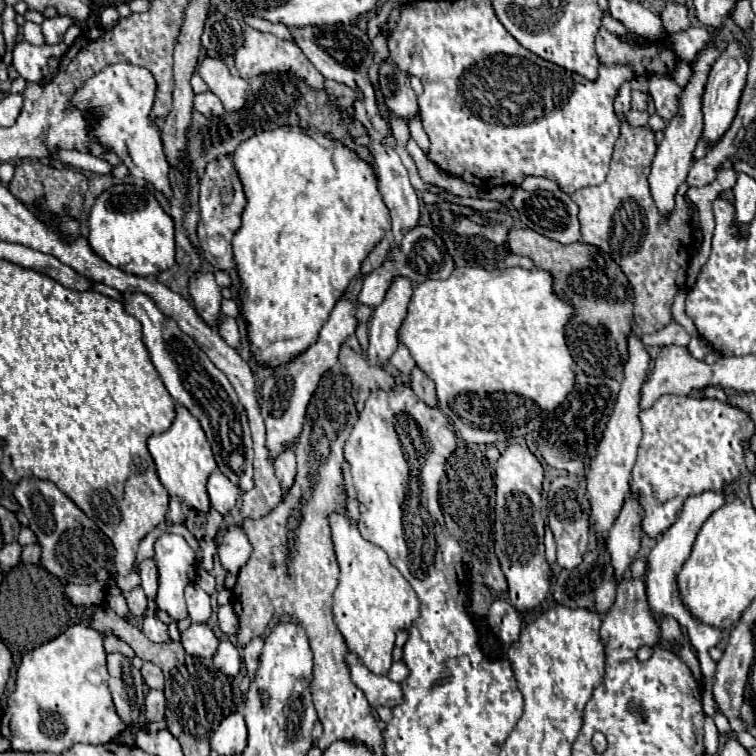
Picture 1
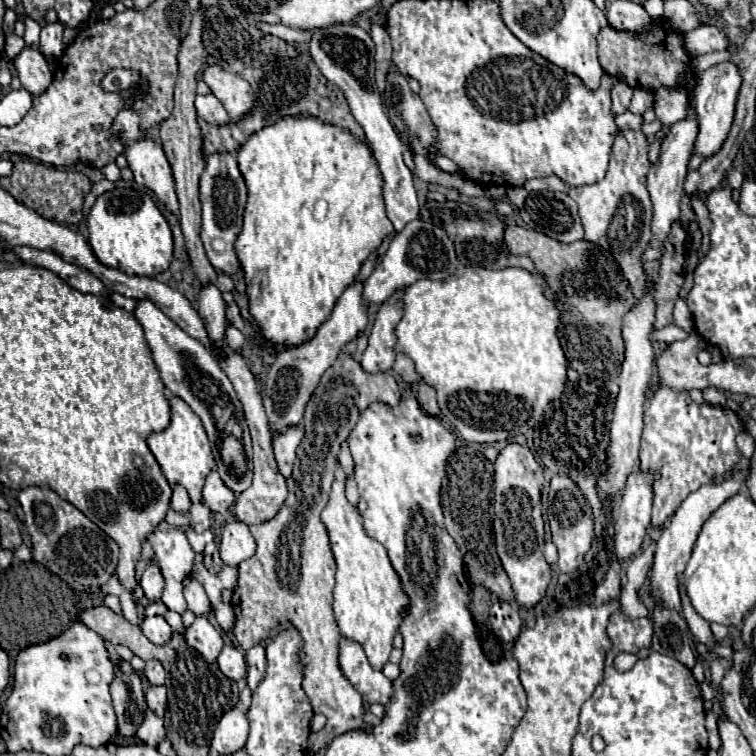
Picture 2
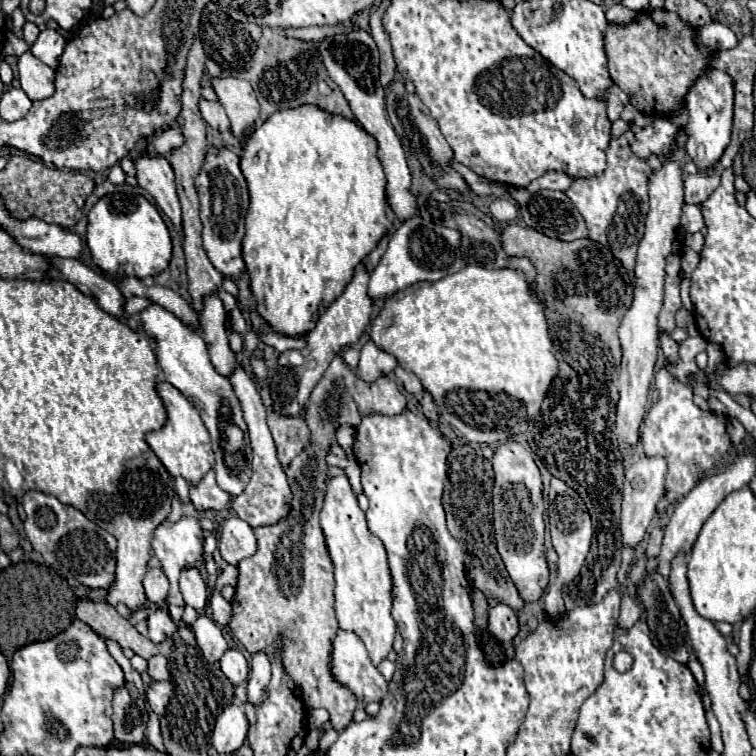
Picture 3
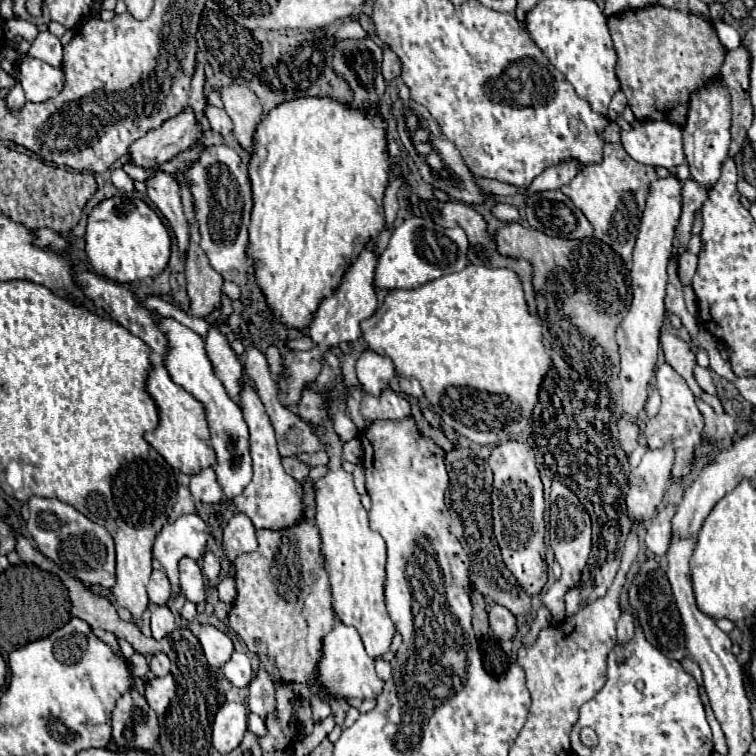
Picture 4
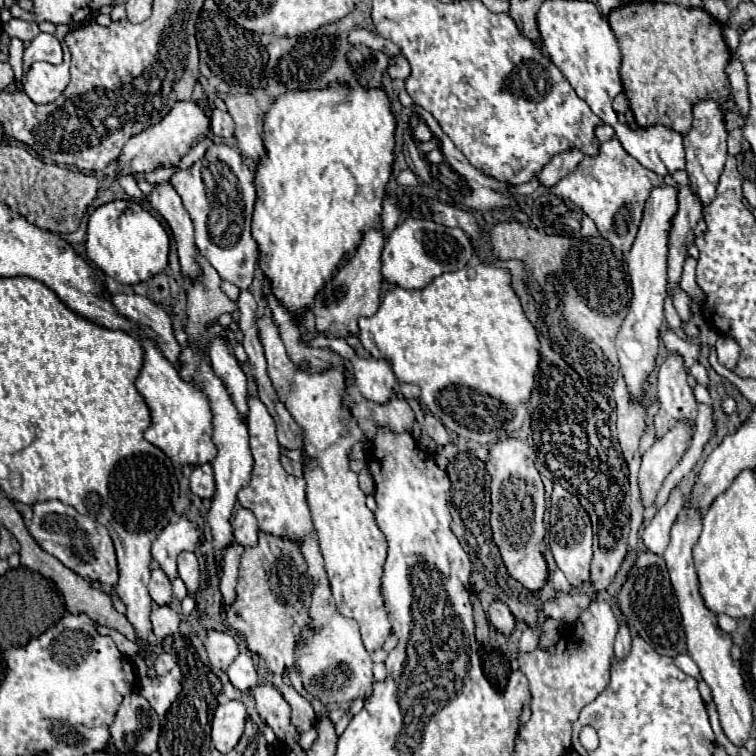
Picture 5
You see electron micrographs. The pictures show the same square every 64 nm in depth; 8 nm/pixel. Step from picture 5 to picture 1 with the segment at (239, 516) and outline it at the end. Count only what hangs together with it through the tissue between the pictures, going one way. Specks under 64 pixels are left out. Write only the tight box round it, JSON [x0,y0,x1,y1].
[218,526,252,574]

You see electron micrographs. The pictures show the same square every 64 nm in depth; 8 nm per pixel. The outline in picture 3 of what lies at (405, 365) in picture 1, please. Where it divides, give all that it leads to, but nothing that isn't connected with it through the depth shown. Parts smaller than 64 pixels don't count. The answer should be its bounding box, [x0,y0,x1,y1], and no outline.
[394,366,424,398]

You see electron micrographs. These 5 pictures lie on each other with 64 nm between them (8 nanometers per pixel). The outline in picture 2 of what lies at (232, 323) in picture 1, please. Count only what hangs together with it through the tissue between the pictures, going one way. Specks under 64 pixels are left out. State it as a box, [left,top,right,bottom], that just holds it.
[226,324,244,352]

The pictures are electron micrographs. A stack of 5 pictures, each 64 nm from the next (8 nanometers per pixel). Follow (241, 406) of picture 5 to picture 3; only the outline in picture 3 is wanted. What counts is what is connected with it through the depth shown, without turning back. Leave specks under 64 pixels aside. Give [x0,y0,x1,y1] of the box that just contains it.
[200,296,238,376]

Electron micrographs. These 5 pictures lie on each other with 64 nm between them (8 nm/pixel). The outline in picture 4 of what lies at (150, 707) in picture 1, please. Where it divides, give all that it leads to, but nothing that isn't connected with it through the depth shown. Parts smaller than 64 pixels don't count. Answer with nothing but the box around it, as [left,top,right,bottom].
[144,678,176,716]

